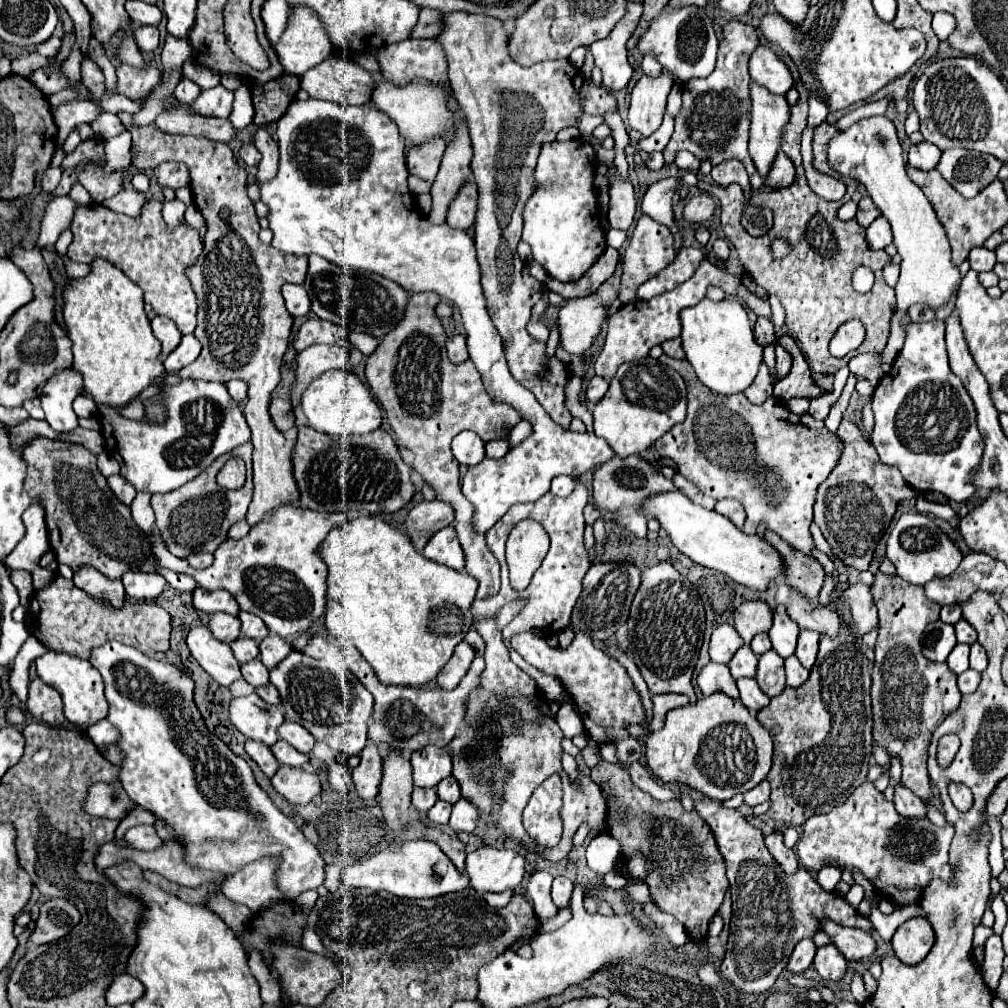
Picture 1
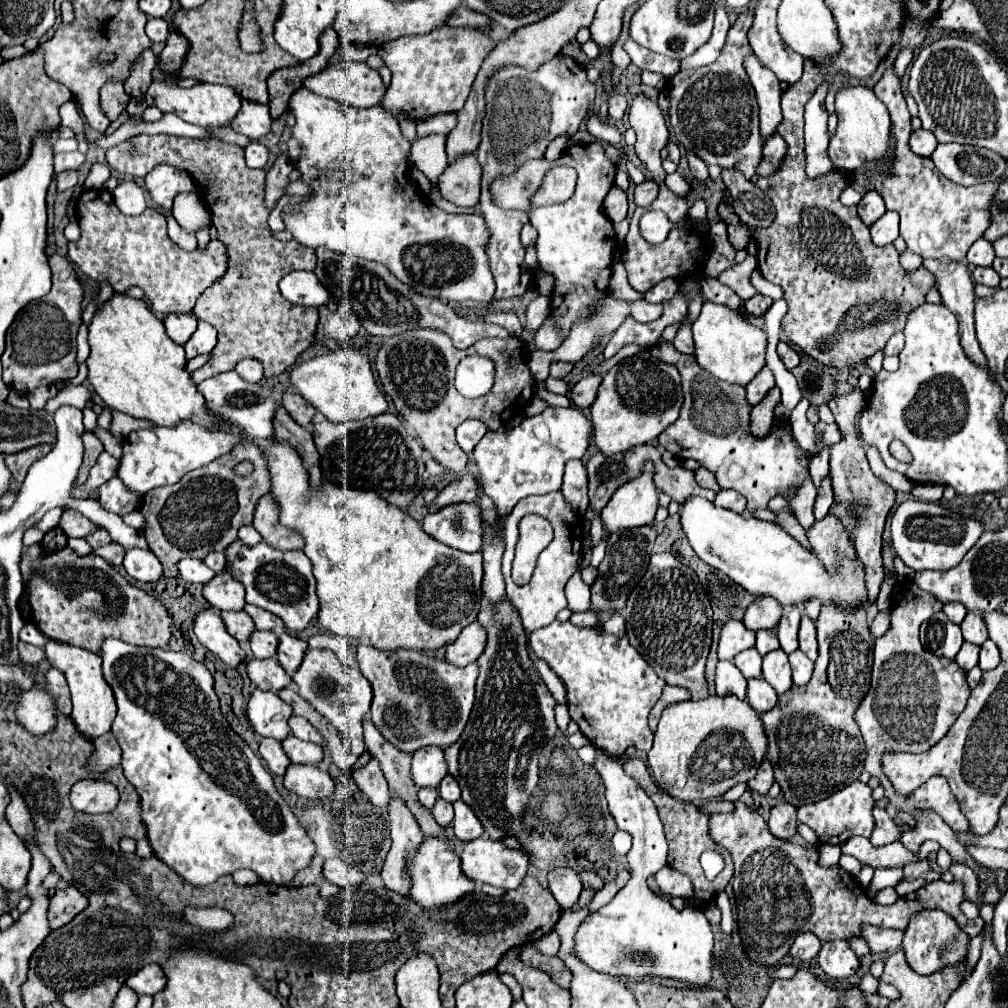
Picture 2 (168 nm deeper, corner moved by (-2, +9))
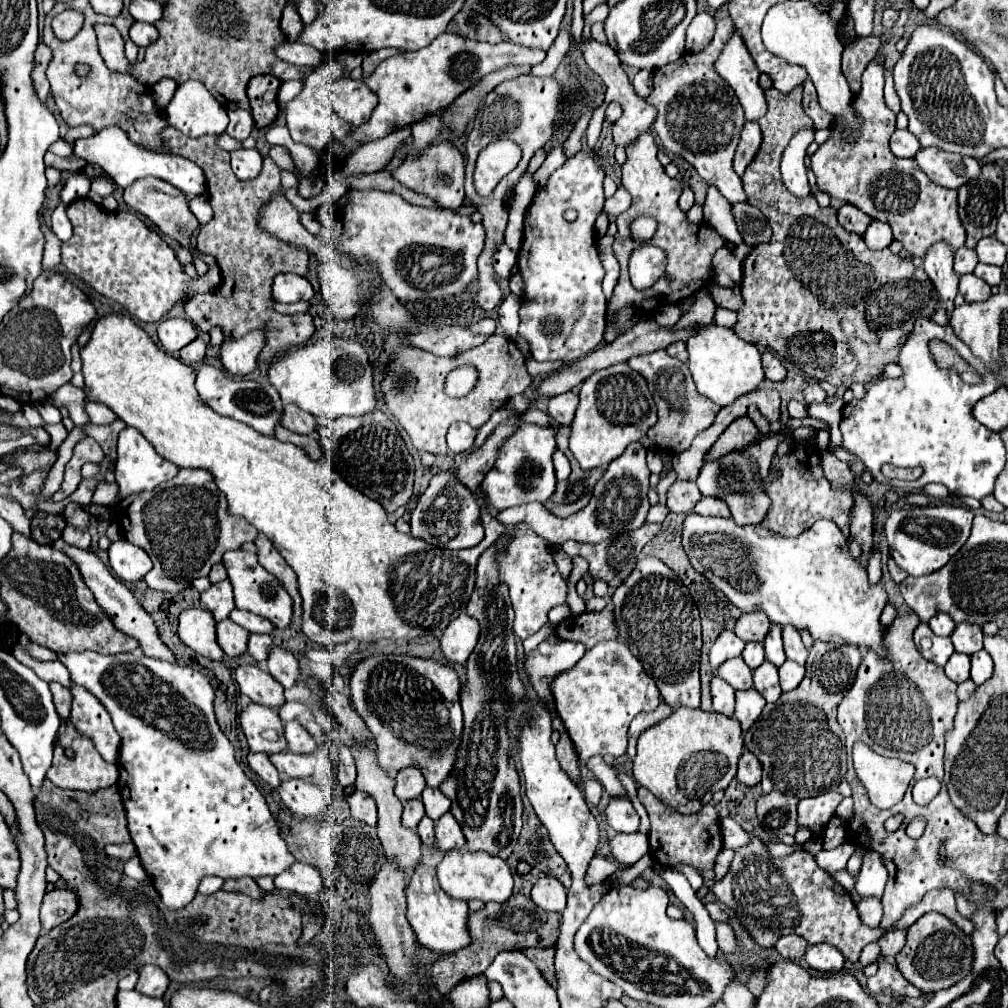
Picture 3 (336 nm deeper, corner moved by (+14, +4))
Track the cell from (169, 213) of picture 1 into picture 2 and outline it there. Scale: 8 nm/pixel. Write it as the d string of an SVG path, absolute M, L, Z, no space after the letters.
M168 214L166 220L168 220L168 236L172 238L172 242L176 242L176 244L178 244L180 248L184 248L184 250L194 250L194 248L196 248L196 238L194 238L190 232L186 232L186 230L176 222L176 218L174 218L172 214Z

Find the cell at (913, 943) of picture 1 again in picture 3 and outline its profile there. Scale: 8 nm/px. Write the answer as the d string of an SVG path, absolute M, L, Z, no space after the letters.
M926 913L908 927L906 945L896 955L896 965L898 971L922 993L936 993L940 989L948 989L972 971L972 939L952 921L948 921L948 917L938 913Z

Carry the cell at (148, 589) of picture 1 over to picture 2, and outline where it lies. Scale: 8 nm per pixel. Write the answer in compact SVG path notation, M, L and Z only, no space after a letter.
M140 548L126 550L124 568L128 576L132 576L138 582L158 582L158 578L164 574L164 566L154 556L154 552L140 550Z

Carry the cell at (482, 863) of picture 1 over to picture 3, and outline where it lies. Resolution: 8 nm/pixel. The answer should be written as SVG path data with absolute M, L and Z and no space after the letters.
M468 847L448 851L436 867L436 877L438 877L440 887L450 897L462 899L462 901L480 899L484 903L490 903L490 901L504 903L504 901L510 899L512 889L514 889L512 873L510 873L506 861L502 861L500 857L492 857L484 851L468 851Z

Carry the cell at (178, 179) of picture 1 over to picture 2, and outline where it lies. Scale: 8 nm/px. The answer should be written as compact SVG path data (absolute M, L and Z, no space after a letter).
M158 164L152 172L146 174L146 188L156 204L170 210L172 200L180 192L194 192L194 180L184 172L170 164Z

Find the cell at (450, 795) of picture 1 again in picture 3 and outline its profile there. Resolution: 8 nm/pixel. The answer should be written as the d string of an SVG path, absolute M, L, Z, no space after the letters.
M426 787L422 793L422 803L426 807L426 815L434 821L438 821L444 813L450 811L450 801L448 797L444 797L444 793L440 793L440 789Z

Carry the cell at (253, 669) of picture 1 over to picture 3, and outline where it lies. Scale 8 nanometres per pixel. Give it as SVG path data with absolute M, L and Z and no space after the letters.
M246 665L236 669L236 681L240 687L240 693L248 695L254 703L278 709L284 705L284 687L278 685L278 681L268 673L258 669L256 665Z

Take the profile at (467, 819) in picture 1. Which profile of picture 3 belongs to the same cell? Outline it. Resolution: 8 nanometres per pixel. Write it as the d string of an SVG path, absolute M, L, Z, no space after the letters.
M446 813L436 821L436 847L442 851L450 849L462 849L466 845L462 829L458 821L452 817L452 813Z

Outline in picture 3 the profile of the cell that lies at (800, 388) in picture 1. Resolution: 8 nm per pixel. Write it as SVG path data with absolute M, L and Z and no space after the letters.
M740 417L738 421L734 421L726 431L724 435L714 443L714 447L708 451L706 455L706 461L714 461L730 451L736 451L740 447L746 447L752 443L752 439L758 437L758 429L756 425L748 419L748 417Z

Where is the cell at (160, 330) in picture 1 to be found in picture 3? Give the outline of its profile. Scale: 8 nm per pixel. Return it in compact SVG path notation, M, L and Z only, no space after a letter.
M166 319L158 327L158 337L168 353L178 353L198 337L198 329L188 319Z

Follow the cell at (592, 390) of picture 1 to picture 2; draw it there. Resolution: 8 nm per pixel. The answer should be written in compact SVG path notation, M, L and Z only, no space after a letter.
M588 374L584 376L572 390L572 402L580 408L588 408L594 400L596 400L596 392L598 392L598 386L600 386L602 378L598 374Z

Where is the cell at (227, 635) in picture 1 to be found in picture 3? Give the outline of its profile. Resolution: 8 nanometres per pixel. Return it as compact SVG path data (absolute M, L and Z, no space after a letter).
M224 619L224 621L218 621L216 633L218 633L218 645L222 647L222 651L228 657L238 657L238 655L246 653L250 633L244 627L236 625L230 619Z

